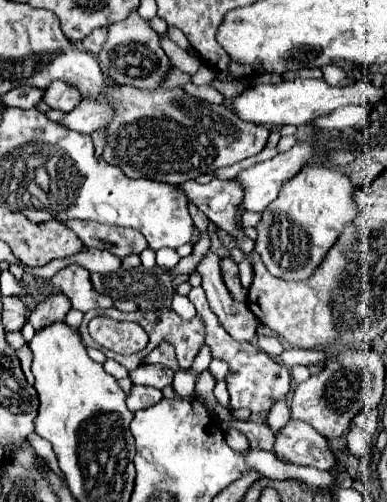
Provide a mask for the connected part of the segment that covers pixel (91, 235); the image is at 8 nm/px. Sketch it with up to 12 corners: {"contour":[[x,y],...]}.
{"contour":[[69,221],[85,247],[117,257],[141,253],[145,237],[131,227]]}

